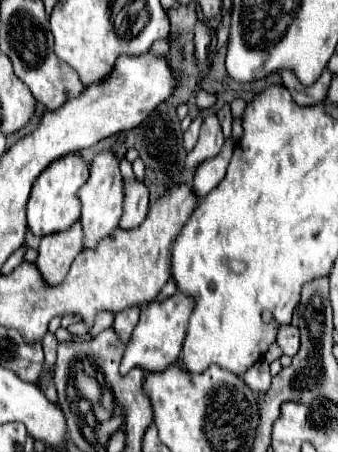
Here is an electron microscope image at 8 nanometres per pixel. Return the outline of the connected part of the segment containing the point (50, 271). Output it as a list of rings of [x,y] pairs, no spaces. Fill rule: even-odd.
[[[76,221],[66,231],[42,237],[36,265],[40,267],[42,277],[46,277],[46,283],[58,285],[66,277],[74,257],[78,257],[82,251],[84,251],[84,229],[80,221]]]

